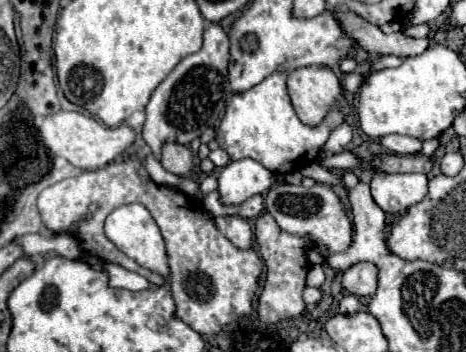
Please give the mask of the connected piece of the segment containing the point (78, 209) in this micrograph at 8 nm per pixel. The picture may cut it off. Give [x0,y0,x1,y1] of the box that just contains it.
[38,162,262,334]

